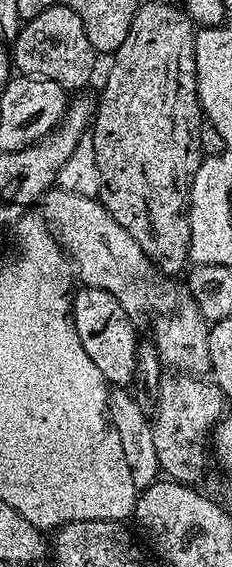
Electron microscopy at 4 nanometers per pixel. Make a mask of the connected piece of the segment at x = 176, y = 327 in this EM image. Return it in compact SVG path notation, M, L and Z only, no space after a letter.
M53 187L44 194L43 205L44 213L48 216L47 224L54 230L59 244L70 258L79 284L89 289L110 291L110 295L114 295L114 299L118 299L118 303L122 303L126 315L130 315L133 323L140 327L148 324L156 332L154 334L156 350L165 366L185 375L207 374L212 367L210 339L208 338L210 322L204 318L202 311L198 311L198 303L194 303L187 284L180 282L179 285L176 282L179 280L169 279L161 273L152 264L152 260L144 254L142 247L138 247L138 243L134 243L134 237L118 223L118 219L114 219L114 215L110 215L110 211L106 211L104 204L97 198L71 194L70 191Z

